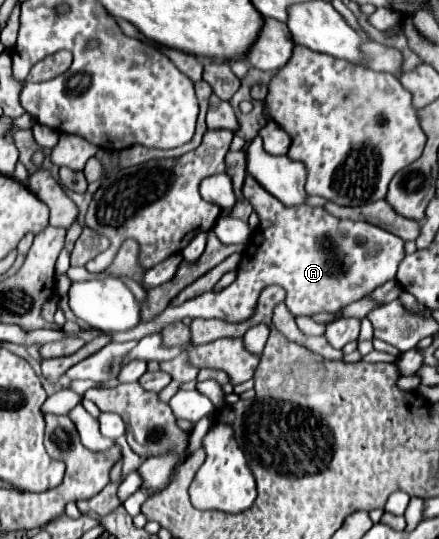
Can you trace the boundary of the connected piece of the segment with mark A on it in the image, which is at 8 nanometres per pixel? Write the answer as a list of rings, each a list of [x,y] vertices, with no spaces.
[[[246,177],[242,193],[254,205],[260,217],[260,229],[242,253],[236,281],[220,293],[204,293],[178,307],[170,305],[158,317],[140,323],[136,329],[112,333],[112,341],[140,341],[148,333],[160,333],[166,325],[182,321],[184,317],[218,317],[232,323],[244,321],[254,313],[258,293],[268,285],[284,287],[286,305],[296,317],[322,311],[336,313],[366,297],[378,285],[394,279],[400,261],[406,257],[400,237],[366,221],[338,219],[324,211],[324,207],[284,207],[274,195],[262,189],[254,177]]]

